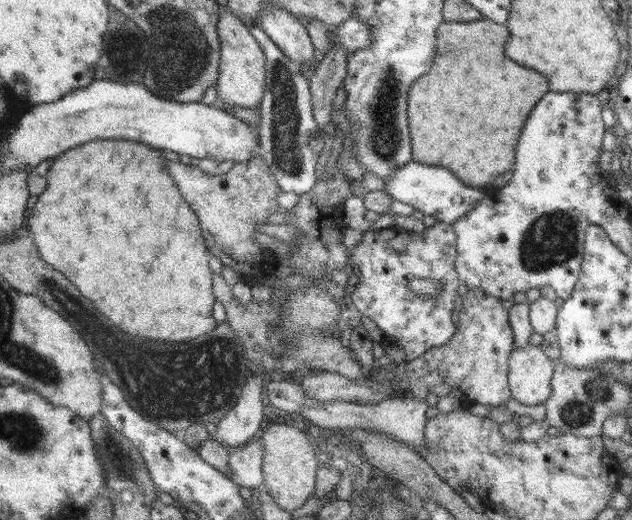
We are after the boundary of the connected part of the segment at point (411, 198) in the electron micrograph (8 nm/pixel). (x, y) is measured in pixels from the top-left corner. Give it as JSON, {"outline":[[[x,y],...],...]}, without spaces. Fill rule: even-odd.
{"outline":[[[409,160],[405,165],[395,169],[390,178],[385,181],[384,191],[397,201],[411,205],[425,216],[431,215],[439,222],[453,224],[461,219],[483,199],[483,189],[465,185],[452,171],[443,167],[427,167]]]}

